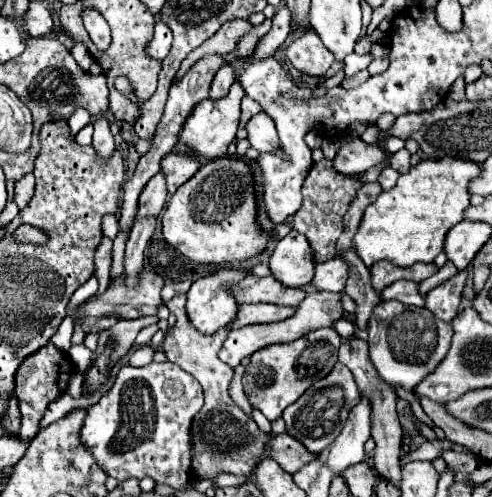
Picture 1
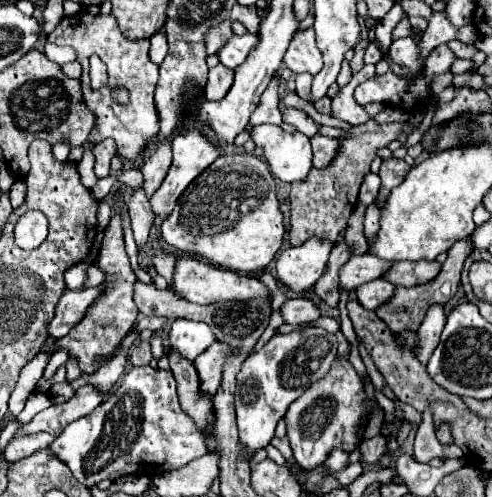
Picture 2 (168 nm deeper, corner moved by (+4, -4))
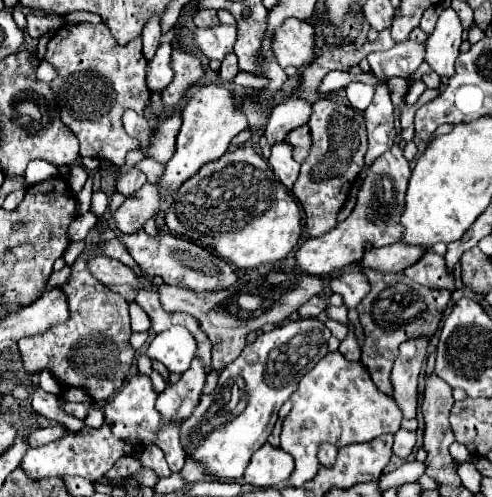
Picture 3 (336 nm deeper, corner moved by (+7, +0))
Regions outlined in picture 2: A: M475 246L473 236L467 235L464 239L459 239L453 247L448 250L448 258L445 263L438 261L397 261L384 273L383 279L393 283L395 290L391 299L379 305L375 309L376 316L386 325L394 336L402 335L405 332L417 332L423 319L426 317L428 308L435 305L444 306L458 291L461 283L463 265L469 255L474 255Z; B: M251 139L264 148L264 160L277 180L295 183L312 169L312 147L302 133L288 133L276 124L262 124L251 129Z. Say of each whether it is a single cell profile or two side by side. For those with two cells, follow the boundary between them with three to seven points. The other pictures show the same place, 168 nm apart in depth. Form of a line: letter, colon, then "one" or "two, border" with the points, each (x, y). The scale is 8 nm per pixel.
A: two, border (442, 265), (439, 273), (428, 282), (408, 287), (395, 286)
B: one

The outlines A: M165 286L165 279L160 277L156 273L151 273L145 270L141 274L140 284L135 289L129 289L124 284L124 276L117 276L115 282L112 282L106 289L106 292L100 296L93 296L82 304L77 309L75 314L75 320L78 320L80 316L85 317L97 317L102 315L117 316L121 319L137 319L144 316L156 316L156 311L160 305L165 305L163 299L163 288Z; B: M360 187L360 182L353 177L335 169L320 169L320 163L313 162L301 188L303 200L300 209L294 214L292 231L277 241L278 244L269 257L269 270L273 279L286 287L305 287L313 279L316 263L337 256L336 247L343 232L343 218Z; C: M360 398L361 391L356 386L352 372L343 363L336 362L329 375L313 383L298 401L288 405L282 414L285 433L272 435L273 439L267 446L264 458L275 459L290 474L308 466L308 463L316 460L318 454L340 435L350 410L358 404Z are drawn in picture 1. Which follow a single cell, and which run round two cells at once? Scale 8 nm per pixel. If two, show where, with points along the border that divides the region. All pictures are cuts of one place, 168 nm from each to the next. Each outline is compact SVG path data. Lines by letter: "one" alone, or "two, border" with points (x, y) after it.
A: one
B: two, border (292, 230), (298, 230), (304, 236), (309, 244), (314, 264)
C: two, border (285, 433), (287, 432), (309, 450), (317, 454)

